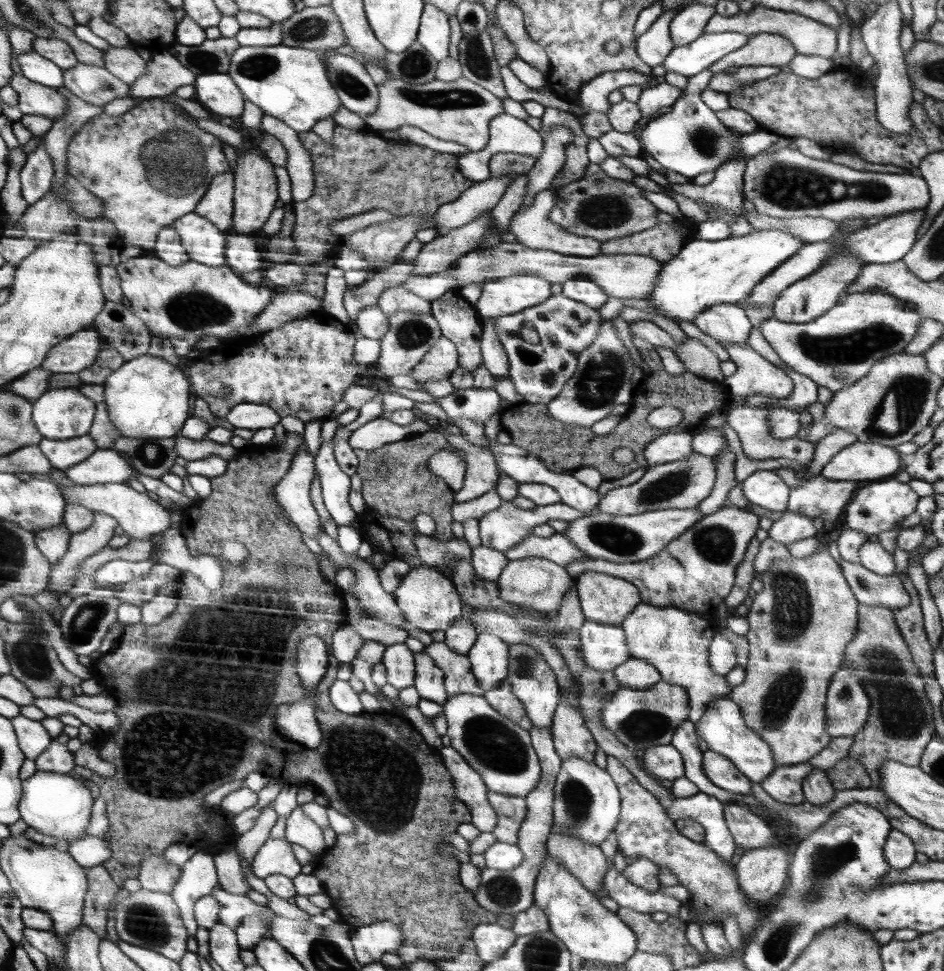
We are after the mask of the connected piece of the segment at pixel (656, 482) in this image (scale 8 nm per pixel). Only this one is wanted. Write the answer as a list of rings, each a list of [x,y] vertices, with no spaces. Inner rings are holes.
[[[693,451],[689,458],[676,460],[648,467],[648,470],[631,486],[616,488],[607,492],[597,503],[600,513],[618,515],[635,515],[638,513],[662,509],[687,509],[698,506],[712,490],[716,483],[716,465],[714,457]]]

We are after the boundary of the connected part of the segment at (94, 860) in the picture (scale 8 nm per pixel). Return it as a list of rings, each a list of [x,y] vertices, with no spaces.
[[[82,836],[76,842],[70,842],[67,853],[82,868],[104,866],[106,860],[112,858],[112,849],[103,839],[94,836]]]

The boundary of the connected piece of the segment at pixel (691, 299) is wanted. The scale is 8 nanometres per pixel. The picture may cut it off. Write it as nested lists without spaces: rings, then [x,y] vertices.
[[[786,229],[752,231],[750,235],[730,235],[728,238],[724,238],[724,240],[702,240],[695,238],[693,241],[689,241],[685,246],[683,246],[681,248],[681,252],[678,255],[674,256],[672,260],[664,261],[664,265],[662,265],[661,267],[661,274],[659,274],[659,278],[657,281],[657,286],[655,286],[655,290],[653,290],[651,298],[643,299],[648,299],[650,300],[650,302],[654,302],[654,304],[656,304],[656,306],[660,308],[662,316],[670,318],[670,320],[676,320],[674,319],[674,317],[676,317],[677,320],[684,320],[684,322],[693,322],[693,320],[696,319],[702,311],[705,311],[706,307],[713,307],[714,305],[722,303],[738,304],[742,299],[746,299],[749,296],[749,293],[753,291],[753,288],[756,287],[757,284],[760,283],[766,275],[770,275],[771,272],[773,272],[775,268],[779,266],[779,264],[783,264],[786,260],[790,259],[791,256],[797,254],[803,246],[805,246],[805,240],[802,240],[799,236],[793,235],[790,231],[787,231]]]

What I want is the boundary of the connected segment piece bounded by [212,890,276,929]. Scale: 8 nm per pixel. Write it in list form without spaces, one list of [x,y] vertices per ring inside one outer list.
[[[216,890],[212,896],[220,904],[219,922],[228,928],[238,928],[244,920],[252,915],[262,916],[269,926],[271,920],[276,916],[273,910],[267,906],[255,904],[246,895],[234,895],[224,890]]]

